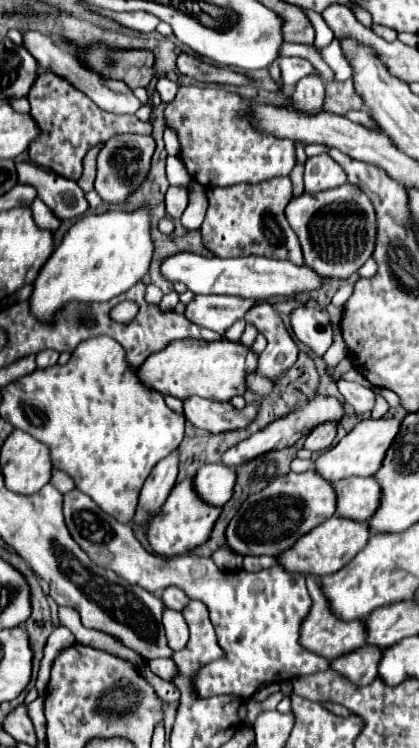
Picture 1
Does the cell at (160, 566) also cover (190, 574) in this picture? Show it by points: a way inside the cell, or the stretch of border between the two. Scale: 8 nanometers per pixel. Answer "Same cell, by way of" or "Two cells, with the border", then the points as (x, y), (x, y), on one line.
Same cell, by way of (175, 577)

